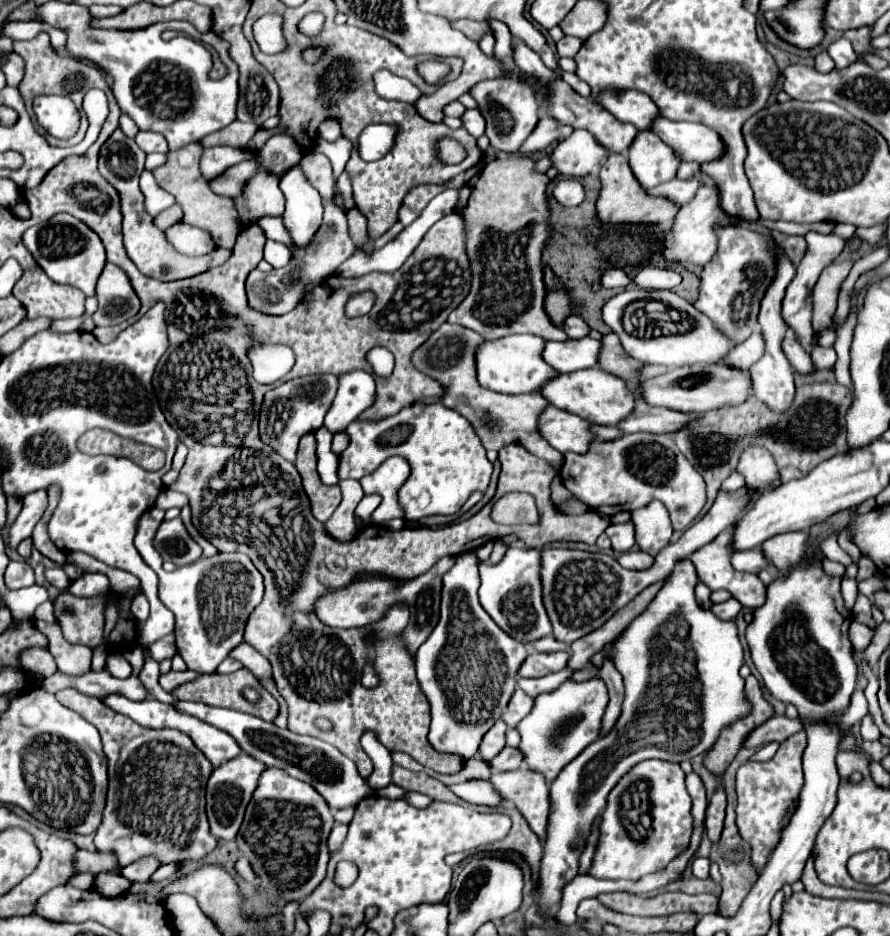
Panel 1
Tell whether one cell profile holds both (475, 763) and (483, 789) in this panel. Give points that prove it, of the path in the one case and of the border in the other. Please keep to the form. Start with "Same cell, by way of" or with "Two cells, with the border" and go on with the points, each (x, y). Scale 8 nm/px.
Two cells, with the border (450, 787), (452, 785), (468, 782), (471, 780), (489, 779)

